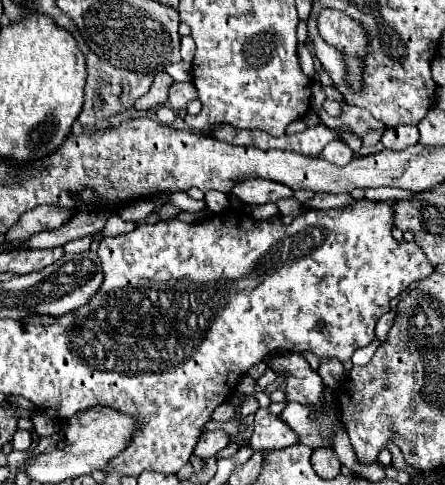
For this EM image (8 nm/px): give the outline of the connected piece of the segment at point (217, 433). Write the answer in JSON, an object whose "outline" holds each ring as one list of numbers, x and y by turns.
{"outline":[[214,430,214,432,206,432,200,436,196,448,194,448,194,454,198,458,212,458,216,452,220,452,222,448,226,448,230,444,228,440,228,434,222,432,222,430]]}

